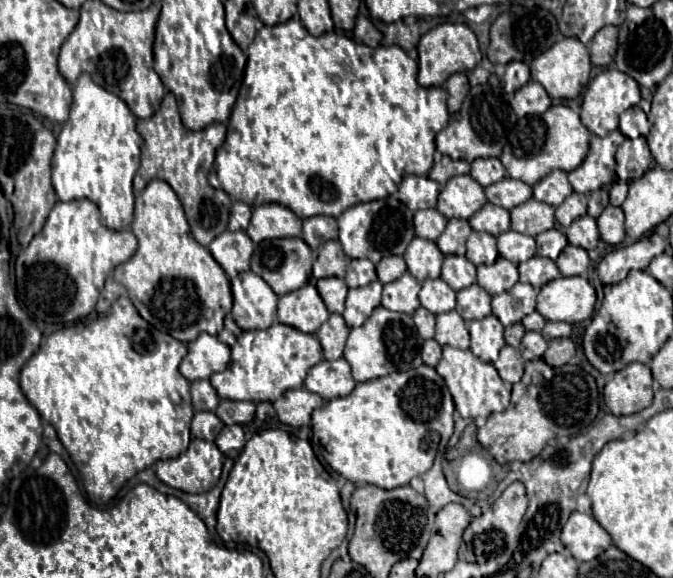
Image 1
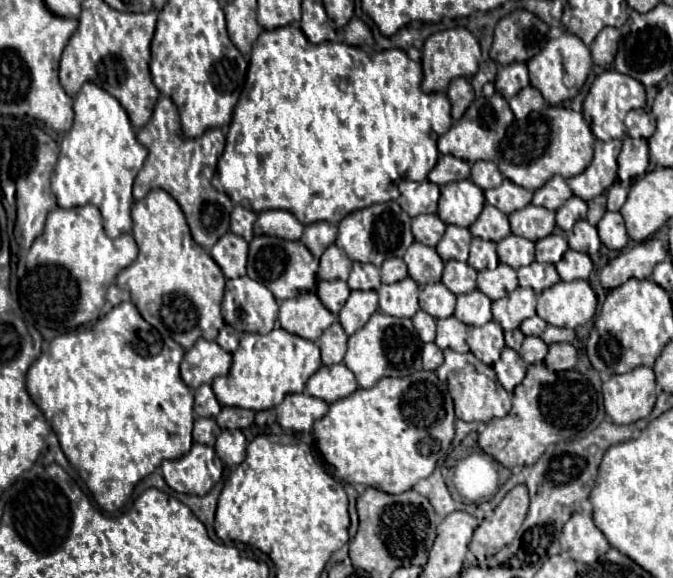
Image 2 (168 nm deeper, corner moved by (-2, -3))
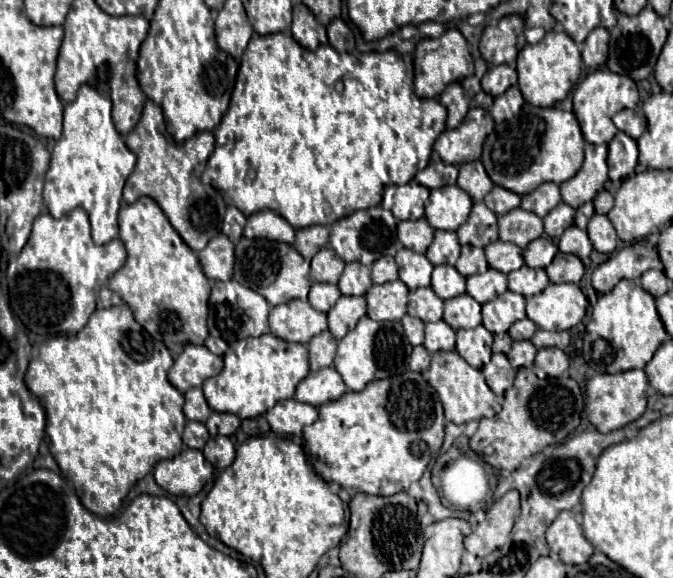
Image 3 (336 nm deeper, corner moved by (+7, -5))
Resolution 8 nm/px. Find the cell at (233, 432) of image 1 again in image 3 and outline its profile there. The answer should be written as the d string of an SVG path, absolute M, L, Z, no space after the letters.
M212 436L204 446L204 456L216 470L224 470L234 462L236 450L228 436Z

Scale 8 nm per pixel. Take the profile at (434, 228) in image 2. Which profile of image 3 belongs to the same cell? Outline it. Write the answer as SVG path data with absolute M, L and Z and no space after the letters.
M420 218L420 220L402 220L402 222L398 222L398 240L406 248L424 254L426 248L434 240L434 228L428 224L426 218Z

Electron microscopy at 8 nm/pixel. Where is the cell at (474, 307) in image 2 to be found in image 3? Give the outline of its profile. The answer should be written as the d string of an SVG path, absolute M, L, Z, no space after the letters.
M468 294L444 300L444 322L454 330L476 328L478 324L482 324L480 304Z

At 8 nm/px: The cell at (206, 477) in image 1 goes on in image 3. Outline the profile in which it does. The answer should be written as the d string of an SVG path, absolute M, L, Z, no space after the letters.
M182 448L176 458L162 460L154 468L156 484L174 496L196 496L212 474L212 464L192 448Z

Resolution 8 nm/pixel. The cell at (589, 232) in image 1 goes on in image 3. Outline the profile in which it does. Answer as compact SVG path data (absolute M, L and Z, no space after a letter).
M570 226L558 240L558 248L566 254L574 254L580 260L588 262L590 252L592 252L592 242L588 238L588 234L576 226Z

